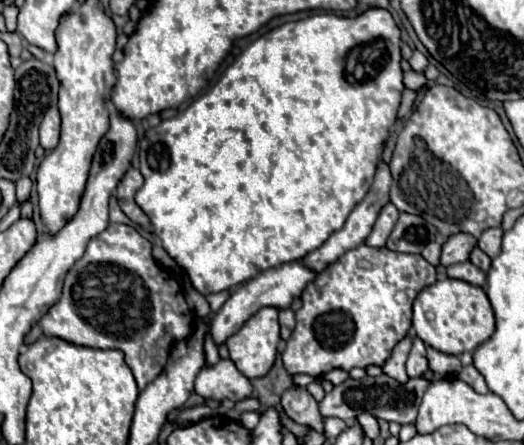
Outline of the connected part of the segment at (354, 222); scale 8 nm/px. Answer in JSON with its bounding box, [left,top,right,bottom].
[304,160,392,272]

